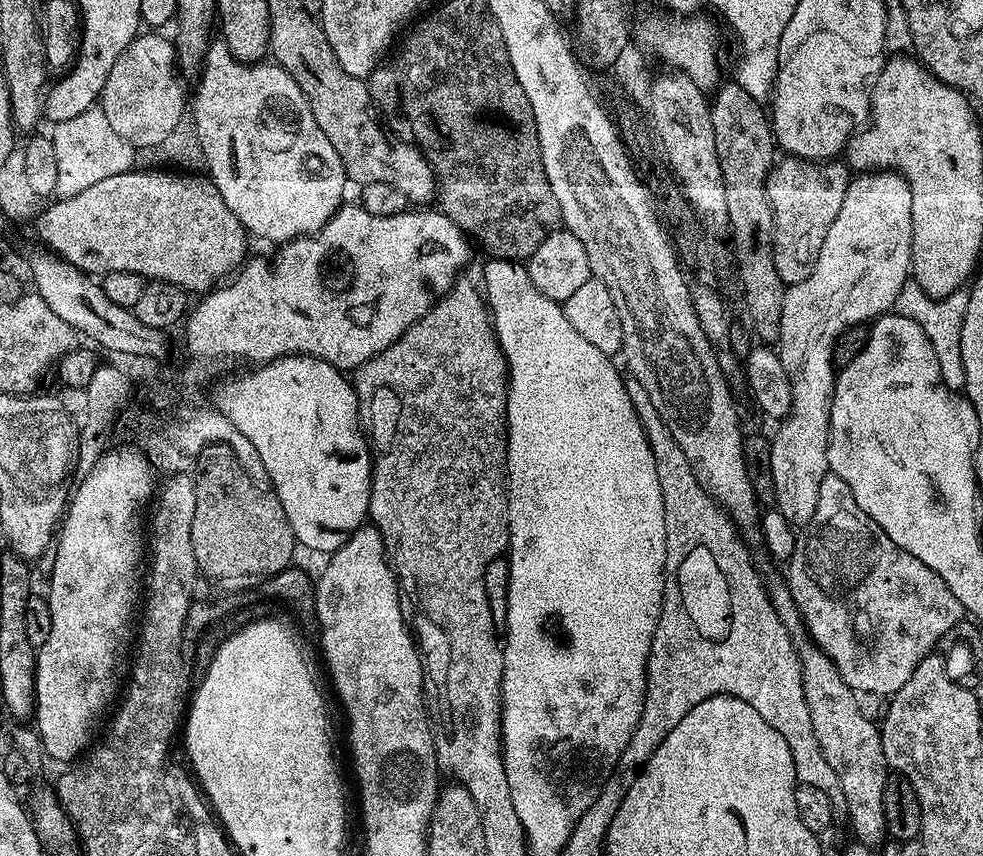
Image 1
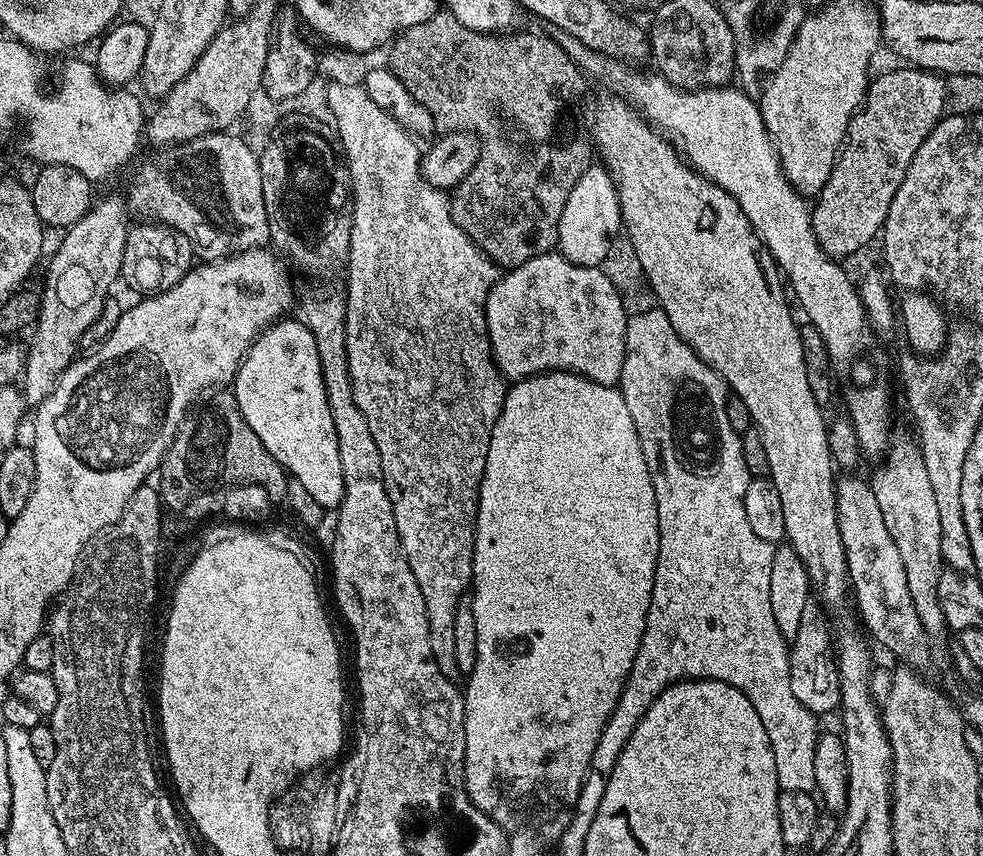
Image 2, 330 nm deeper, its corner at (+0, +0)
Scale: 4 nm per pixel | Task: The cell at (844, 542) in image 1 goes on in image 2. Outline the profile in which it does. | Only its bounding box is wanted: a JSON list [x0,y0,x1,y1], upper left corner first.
[790,606,840,713]

